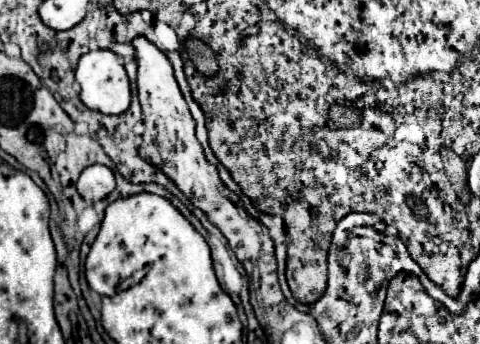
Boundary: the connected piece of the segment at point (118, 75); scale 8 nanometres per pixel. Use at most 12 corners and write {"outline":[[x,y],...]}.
{"outline":[[112,50],[76,66],[80,100],[102,114],[130,108],[130,82]]}

